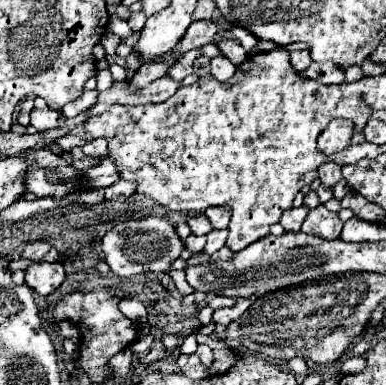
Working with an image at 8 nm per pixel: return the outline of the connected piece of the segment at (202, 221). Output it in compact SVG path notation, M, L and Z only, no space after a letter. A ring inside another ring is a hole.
M195 215L187 221L187 225L191 227L191 233L193 235L207 235L211 231L211 225L209 225L209 219L205 215Z

